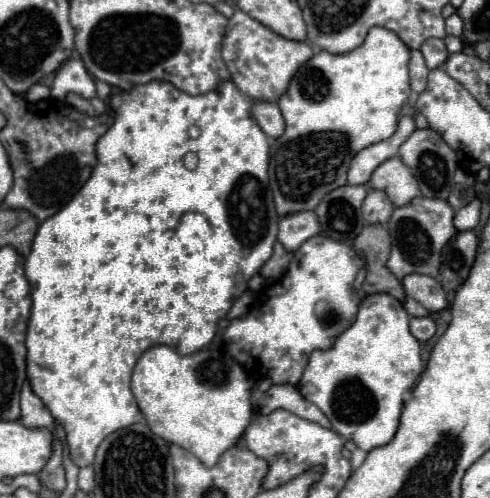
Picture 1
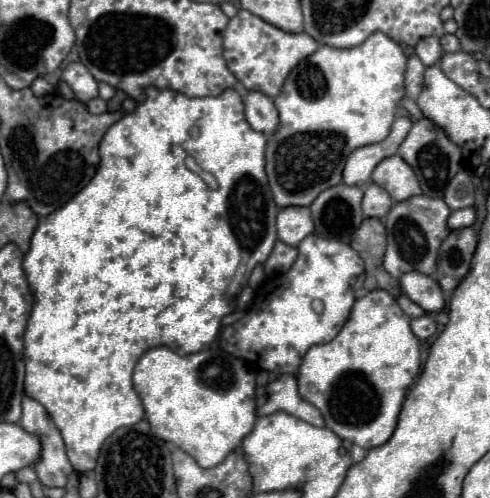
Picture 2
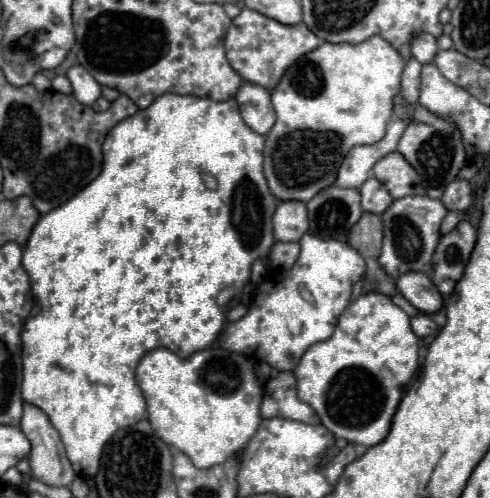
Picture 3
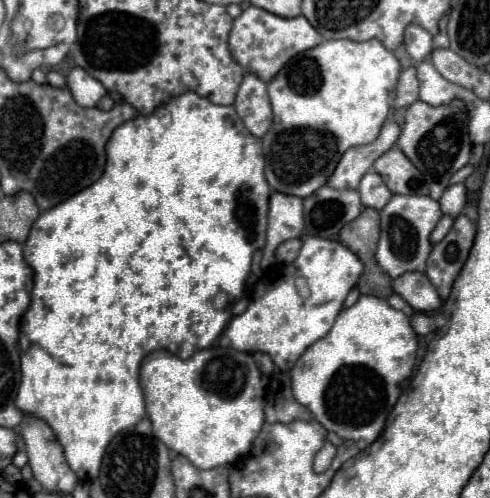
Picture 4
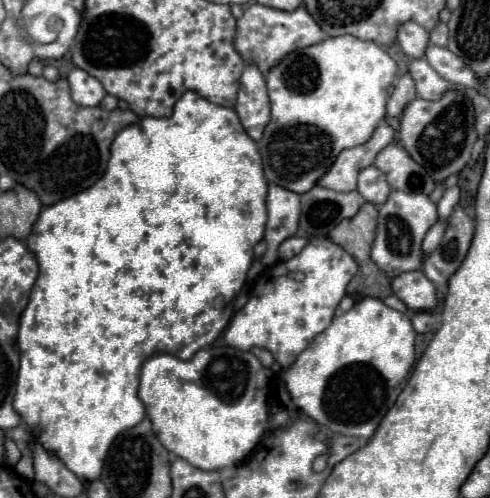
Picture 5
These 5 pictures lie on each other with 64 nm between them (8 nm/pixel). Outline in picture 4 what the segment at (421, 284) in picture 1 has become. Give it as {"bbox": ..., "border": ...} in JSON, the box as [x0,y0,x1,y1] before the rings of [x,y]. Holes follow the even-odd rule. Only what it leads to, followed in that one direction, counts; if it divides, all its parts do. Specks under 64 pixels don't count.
{"bbox":[392,272,442,312],"border":[[[406,272],[404,276],[392,280],[392,286],[394,292],[400,294],[418,312],[432,312],[442,304],[436,288],[424,272]]]}

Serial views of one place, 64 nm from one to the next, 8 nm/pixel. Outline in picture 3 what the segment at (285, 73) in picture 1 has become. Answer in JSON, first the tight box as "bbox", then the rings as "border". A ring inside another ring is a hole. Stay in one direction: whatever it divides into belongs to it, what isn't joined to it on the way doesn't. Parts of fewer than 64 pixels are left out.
{"bbox":[226,8,320,92],"border":[[[244,8],[230,24],[228,32],[226,32],[226,58],[232,64],[232,68],[242,76],[244,82],[250,84],[258,84],[262,88],[266,88],[268,92],[272,92],[272,88],[276,88],[276,84],[280,82],[280,76],[284,76],[284,72],[304,54],[312,52],[314,48],[320,46],[320,40],[304,26],[304,24],[296,24],[296,26],[284,26],[272,18],[262,16],[260,12],[248,10]]]}

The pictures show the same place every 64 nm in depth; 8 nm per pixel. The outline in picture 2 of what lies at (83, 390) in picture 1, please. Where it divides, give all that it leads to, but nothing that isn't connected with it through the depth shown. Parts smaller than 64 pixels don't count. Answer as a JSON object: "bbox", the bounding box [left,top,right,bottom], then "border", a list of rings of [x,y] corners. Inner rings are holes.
{"bbox":[24,88,278,472],"border":[[[146,88],[146,98],[136,104],[134,112],[124,114],[100,142],[100,164],[94,178],[60,210],[38,222],[38,228],[32,236],[30,250],[24,256],[24,272],[34,294],[34,308],[28,320],[28,328],[24,332],[24,362],[26,362],[26,382],[24,392],[38,400],[54,424],[58,426],[66,454],[74,470],[88,472],[96,466],[98,450],[102,442],[122,426],[132,426],[144,418],[142,402],[132,386],[132,370],[138,358],[156,346],[168,344],[180,356],[200,352],[208,346],[220,330],[220,322],[226,314],[234,310],[234,296],[246,286],[256,264],[266,262],[276,242],[276,214],[278,208],[274,204],[272,192],[266,180],[266,136],[256,132],[244,118],[244,102],[242,96],[234,88],[226,88],[220,96],[204,96],[204,98],[188,98],[170,88]]]}

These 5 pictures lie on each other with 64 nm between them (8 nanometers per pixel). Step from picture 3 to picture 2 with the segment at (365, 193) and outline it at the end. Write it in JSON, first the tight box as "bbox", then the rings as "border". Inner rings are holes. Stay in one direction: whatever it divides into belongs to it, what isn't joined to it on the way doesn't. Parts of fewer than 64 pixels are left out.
{"bbox":[362,182,392,220],"border":[[[370,182],[364,186],[364,200],[362,200],[362,212],[366,218],[378,218],[384,220],[384,216],[390,212],[392,208],[392,198],[388,196],[388,192]]]}

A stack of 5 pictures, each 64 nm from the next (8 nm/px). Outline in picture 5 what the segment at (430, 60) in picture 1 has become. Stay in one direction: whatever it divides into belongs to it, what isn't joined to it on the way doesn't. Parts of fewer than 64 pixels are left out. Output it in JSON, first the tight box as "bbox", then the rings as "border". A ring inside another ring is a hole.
{"bbox":[398,22,430,58],"border":[[[406,22],[398,30],[398,44],[410,58],[422,58],[430,44],[430,34],[416,22]]]}

